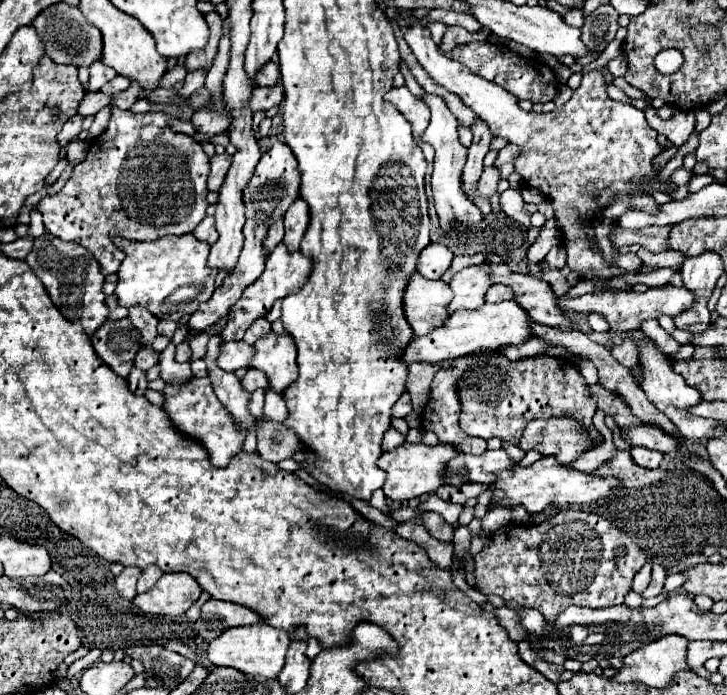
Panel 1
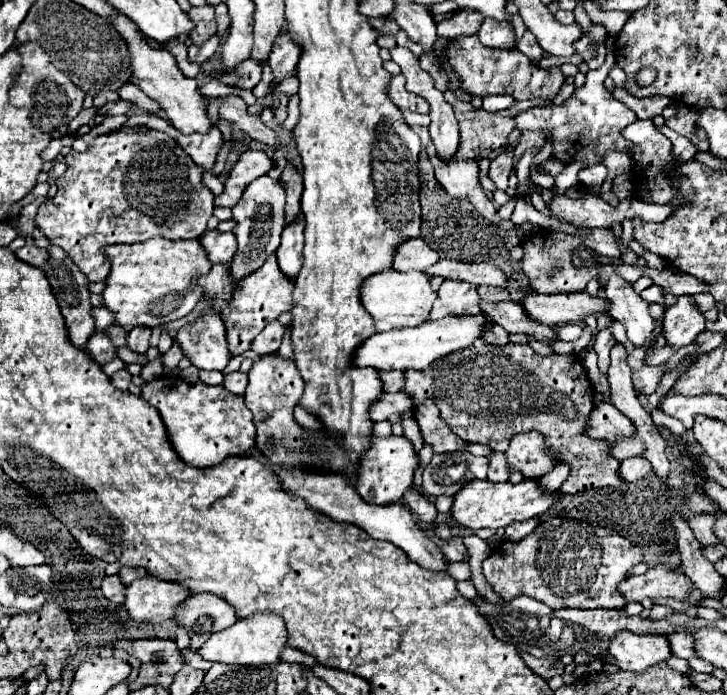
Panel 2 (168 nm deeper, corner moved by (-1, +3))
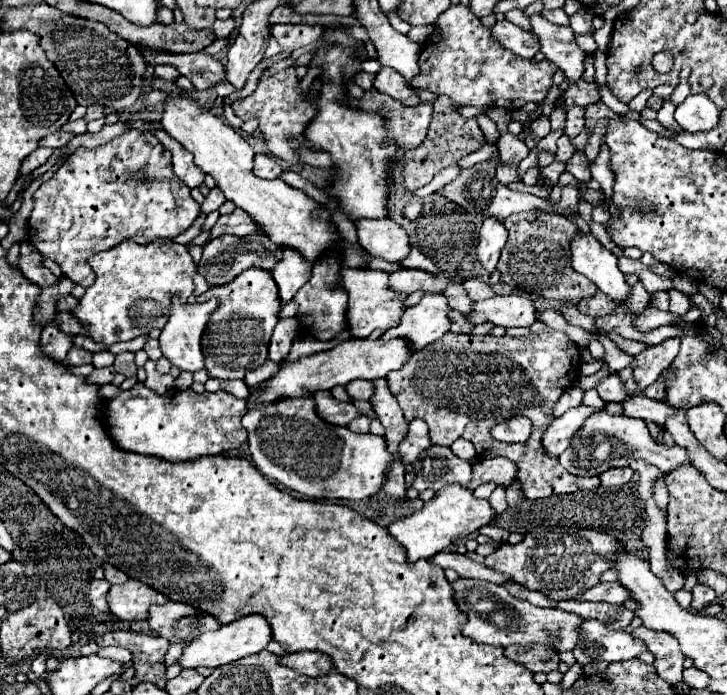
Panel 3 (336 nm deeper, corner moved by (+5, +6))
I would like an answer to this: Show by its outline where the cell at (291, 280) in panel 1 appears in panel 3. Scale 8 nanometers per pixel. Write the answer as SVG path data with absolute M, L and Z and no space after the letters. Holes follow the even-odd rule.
M248 268L238 274L232 282L224 286L212 286L206 294L198 300L218 298L220 304L210 316L210 324L204 330L204 356L206 356L206 370L210 378L244 378L248 370L258 368L266 360L268 342L272 330L278 322L278 314L284 308L278 288L270 272L264 268Z

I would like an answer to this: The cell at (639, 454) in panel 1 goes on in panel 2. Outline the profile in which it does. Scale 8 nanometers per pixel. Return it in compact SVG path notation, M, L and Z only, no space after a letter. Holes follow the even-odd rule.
M632 457L632 459L624 459L618 467L618 477L626 483L632 483L632 481L638 481L642 477L646 477L648 473L652 471L650 467L650 461L648 459L642 459L642 457Z

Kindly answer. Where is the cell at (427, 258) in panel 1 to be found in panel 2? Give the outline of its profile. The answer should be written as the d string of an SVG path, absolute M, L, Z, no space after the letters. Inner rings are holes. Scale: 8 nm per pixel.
M408 239L398 247L398 255L394 255L394 267L396 271L424 271L430 265L434 265L440 259L436 251L432 251L422 239Z

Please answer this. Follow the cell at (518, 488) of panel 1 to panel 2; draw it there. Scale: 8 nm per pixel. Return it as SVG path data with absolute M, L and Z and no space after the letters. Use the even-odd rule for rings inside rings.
M524 479L518 485L512 483L490 483L490 481L470 481L456 495L450 509L452 521L458 527L478 531L482 527L500 529L508 527L512 521L528 521L540 513L544 513L556 499L556 493L544 493L536 479Z

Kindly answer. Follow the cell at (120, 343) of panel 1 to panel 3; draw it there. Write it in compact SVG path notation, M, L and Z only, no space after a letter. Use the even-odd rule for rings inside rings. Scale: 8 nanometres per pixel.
M72 348L66 356L66 364L70 366L82 366L82 364L90 364L92 362L92 352L88 350L82 350L82 348Z

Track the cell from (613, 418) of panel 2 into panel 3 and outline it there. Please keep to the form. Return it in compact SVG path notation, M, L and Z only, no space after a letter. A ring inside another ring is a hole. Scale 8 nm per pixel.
M582 404L582 406L570 408L566 414L562 414L560 418L556 418L548 426L548 430L544 432L544 436L542 436L544 448L552 456L560 456L560 452L564 452L570 446L570 442L576 436L576 432L584 426L586 418L590 418L594 412L598 412L598 410Z

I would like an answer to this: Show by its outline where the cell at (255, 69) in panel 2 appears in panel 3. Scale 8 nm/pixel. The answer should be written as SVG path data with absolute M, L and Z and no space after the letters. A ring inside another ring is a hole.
M144 52L144 56L146 56L146 62L150 62L150 64L176 66L178 72L182 76L186 76L198 90L212 88L214 84L226 80L224 64L202 52L182 54L182 56L166 56L166 54L156 54L156 52L152 52L152 56L148 56L148 52Z

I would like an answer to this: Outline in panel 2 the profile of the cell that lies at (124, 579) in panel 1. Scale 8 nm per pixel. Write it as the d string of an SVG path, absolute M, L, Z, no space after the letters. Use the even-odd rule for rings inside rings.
M110 575L110 577L104 577L104 579L102 579L102 593L104 593L104 597L110 599L112 603L122 605L122 603L124 603L124 597L126 597L124 591L126 591L126 587L122 585L122 581L120 581L118 575Z

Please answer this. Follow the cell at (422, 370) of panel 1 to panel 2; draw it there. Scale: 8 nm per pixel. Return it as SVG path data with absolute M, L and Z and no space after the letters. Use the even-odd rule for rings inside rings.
M380 371L382 377L382 391L402 391L404 385L404 371Z

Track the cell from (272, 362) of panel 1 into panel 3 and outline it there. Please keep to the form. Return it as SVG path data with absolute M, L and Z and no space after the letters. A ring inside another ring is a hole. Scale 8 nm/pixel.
M264 380L262 384L258 384L258 386L254 386L252 390L250 390L250 394L248 394L248 398L246 398L246 402L248 402L248 412L244 414L244 418L242 418L242 426L248 430L248 444L250 444L250 454L252 454L252 460L254 460L254 464L256 464L256 468L266 476L266 478L272 478L272 480L276 480L276 482L280 482L282 486L286 486L288 490L294 490L294 492L298 492L298 494L302 494L302 496L308 496L308 498L328 498L328 500L364 500L364 498L370 498L370 496L374 496L376 492L380 492L382 488L384 488L384 484L386 484L386 480L388 480L388 470L390 470L390 464L392 464L392 454L388 452L388 448L386 448L386 438L384 436L374 436L374 434L356 434L356 432L350 432L348 428L344 428L344 426L332 426L332 424L328 424L328 422L324 422L322 418L318 418L316 416L316 412L314 412L314 400L312 400L312 396L296 396L296 398L280 398L280 400L276 400L276 402L270 402L270 404L264 404L264 402L258 402L256 398L260 398L262 396L262 392L264 392L264 384L268 384L268 380Z

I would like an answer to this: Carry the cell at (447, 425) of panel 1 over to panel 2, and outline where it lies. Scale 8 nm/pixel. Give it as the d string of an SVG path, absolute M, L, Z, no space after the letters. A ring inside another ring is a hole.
M432 399L424 401L420 407L414 409L414 417L420 425L424 445L430 445L434 453L452 453L466 447L466 441L462 441L458 435L450 431L450 427L442 421L438 407Z

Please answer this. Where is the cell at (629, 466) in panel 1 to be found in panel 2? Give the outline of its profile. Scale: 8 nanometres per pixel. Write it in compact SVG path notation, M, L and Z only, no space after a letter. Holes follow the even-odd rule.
M476 339L470 347L462 351L454 351L430 363L430 367L422 371L404 371L404 393L414 399L414 407L424 403L426 399L434 399L440 409L442 421L468 443L488 445L492 451L506 451L510 439L522 431L540 431L546 439L546 447L554 455L558 463L570 465L568 479L560 485L560 493L582 493L598 487L620 487L622 481L618 477L618 461L606 449L604 439L590 439L584 435L586 419L594 407L592 403L592 385L588 381L586 367L580 357L574 355L548 355L542 357L532 351L530 345L506 343L502 347L488 345L482 339Z

